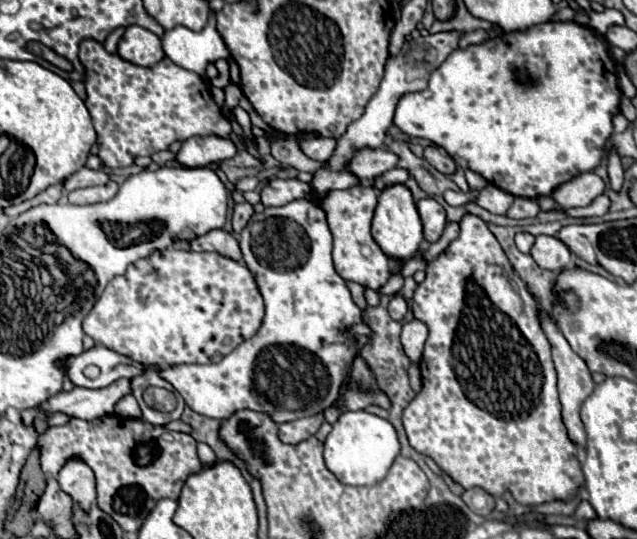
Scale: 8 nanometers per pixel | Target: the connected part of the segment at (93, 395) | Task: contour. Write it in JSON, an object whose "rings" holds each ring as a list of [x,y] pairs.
{"rings":[[[119,379],[113,385],[105,389],[83,389],[83,387],[73,387],[69,393],[57,393],[55,397],[47,399],[41,403],[43,413],[55,413],[61,411],[69,417],[79,417],[79,419],[97,419],[103,415],[111,415],[117,401],[125,395],[133,393],[131,379]]]}

